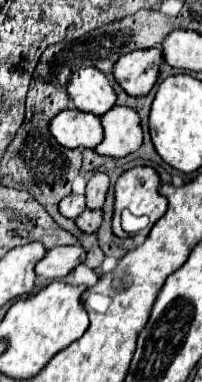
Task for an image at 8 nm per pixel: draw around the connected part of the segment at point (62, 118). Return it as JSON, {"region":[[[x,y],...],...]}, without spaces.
{"region":[[[65,109],[49,121],[49,133],[61,147],[93,149],[101,143],[101,119],[77,109]]]}

